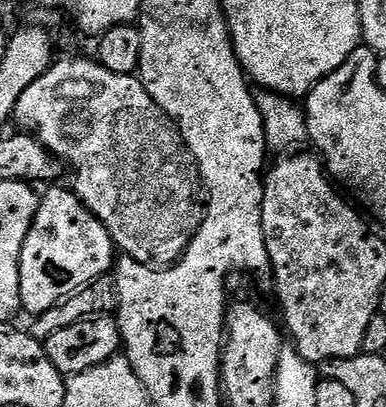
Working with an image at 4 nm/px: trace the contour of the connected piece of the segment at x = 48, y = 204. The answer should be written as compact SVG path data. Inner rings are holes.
M51 186L47 193L42 193L39 209L35 220L31 223L29 234L23 243L21 258L19 259L19 273L21 274L21 302L23 312L32 316L40 316L45 310L57 306L62 300L92 284L94 280L106 277L112 271L117 260L117 249L105 226L86 206L75 197L74 191Z

